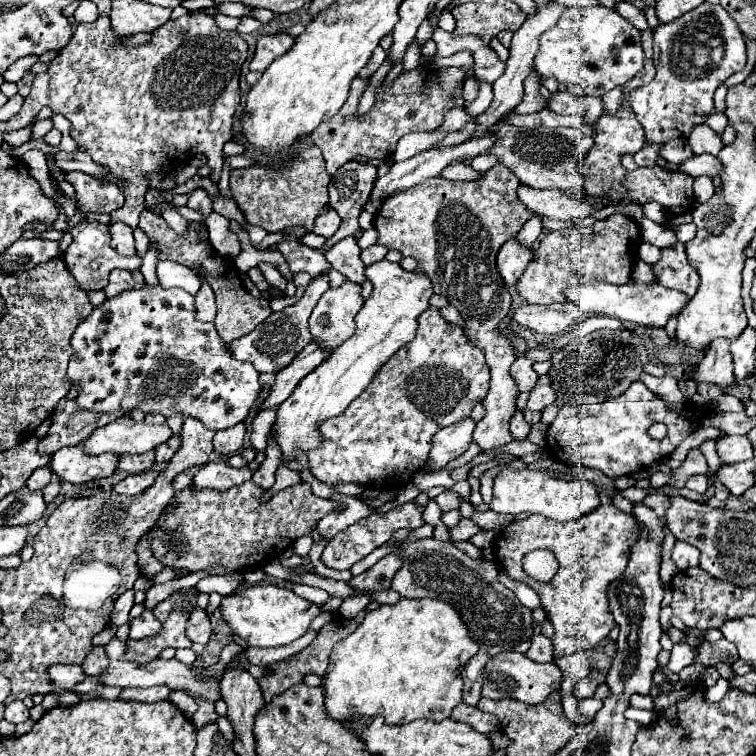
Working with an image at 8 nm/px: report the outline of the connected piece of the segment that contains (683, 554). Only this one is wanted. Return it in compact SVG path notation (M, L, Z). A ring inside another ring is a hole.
M681 540L675 542L671 558L681 572L691 568L691 566L699 566L699 550L695 550L695 546L691 546L687 542L681 542Z

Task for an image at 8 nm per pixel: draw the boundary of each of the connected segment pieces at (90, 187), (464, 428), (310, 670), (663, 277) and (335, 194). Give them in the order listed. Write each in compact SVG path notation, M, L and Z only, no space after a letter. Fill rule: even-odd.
M67 172L67 182L73 184L75 196L79 202L79 214L67 218L69 228L81 222L89 212L113 212L123 206L125 196L115 184L103 184L97 178L83 174L83 172ZM95 180L95 182L93 182Z
M465 418L453 426L447 426L439 430L433 438L433 448L429 452L429 462L439 470L453 458L461 456L465 452L465 446L469 446L471 434L473 434L475 422L471 418Z
M335 618L335 620L327 622L327 624L317 632L315 640L313 640L305 650L301 650L301 652L289 656L287 660L269 664L269 666L267 666L267 670L269 670L267 676L263 676L263 678L257 680L257 684L261 686L261 692L263 692L263 696L265 696L265 702L269 704L275 696L279 696L279 694L283 694L285 690L289 690L291 686L303 682L303 676L305 676L305 674L317 674L317 676L323 676L323 674L327 672L327 666L329 666L329 654L331 654L331 648L335 646L335 642L339 642L339 640L345 638L345 636L349 636L355 628L357 628L357 622L355 622L353 618L351 618L351 620Z
M677 242L673 248L661 250L663 258L653 266L657 274L657 282L666 288L679 290L691 299L699 286L699 276L695 274L693 266L687 262L685 244Z
M347 162L343 164L329 182L329 206L341 216L339 230L327 238L321 252L327 252L339 240L355 234L359 230L359 214L363 212L363 204L369 200L377 178L377 168L371 164Z

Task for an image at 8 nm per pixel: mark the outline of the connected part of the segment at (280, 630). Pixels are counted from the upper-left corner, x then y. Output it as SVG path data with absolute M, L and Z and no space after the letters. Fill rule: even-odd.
M253 584L245 586L229 596L223 596L219 606L223 620L229 624L231 634L237 634L249 642L249 646L283 646L299 636L303 636L317 616L317 606L309 600L299 598L289 588L279 588L273 584Z

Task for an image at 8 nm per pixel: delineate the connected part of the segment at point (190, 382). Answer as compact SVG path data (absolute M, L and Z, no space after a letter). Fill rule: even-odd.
M143 286L139 290L121 292L119 296L105 300L103 306L97 306L93 314L77 326L71 338L75 354L69 362L67 378L71 384L81 386L77 398L79 406L99 412L131 412L133 408L141 408L145 414L159 412L163 416L179 412L183 416L199 418L211 430L227 430L243 422L261 394L259 372L249 362L231 358L215 326L211 322L195 320L193 304L195 298L181 288L163 290L161 286Z

